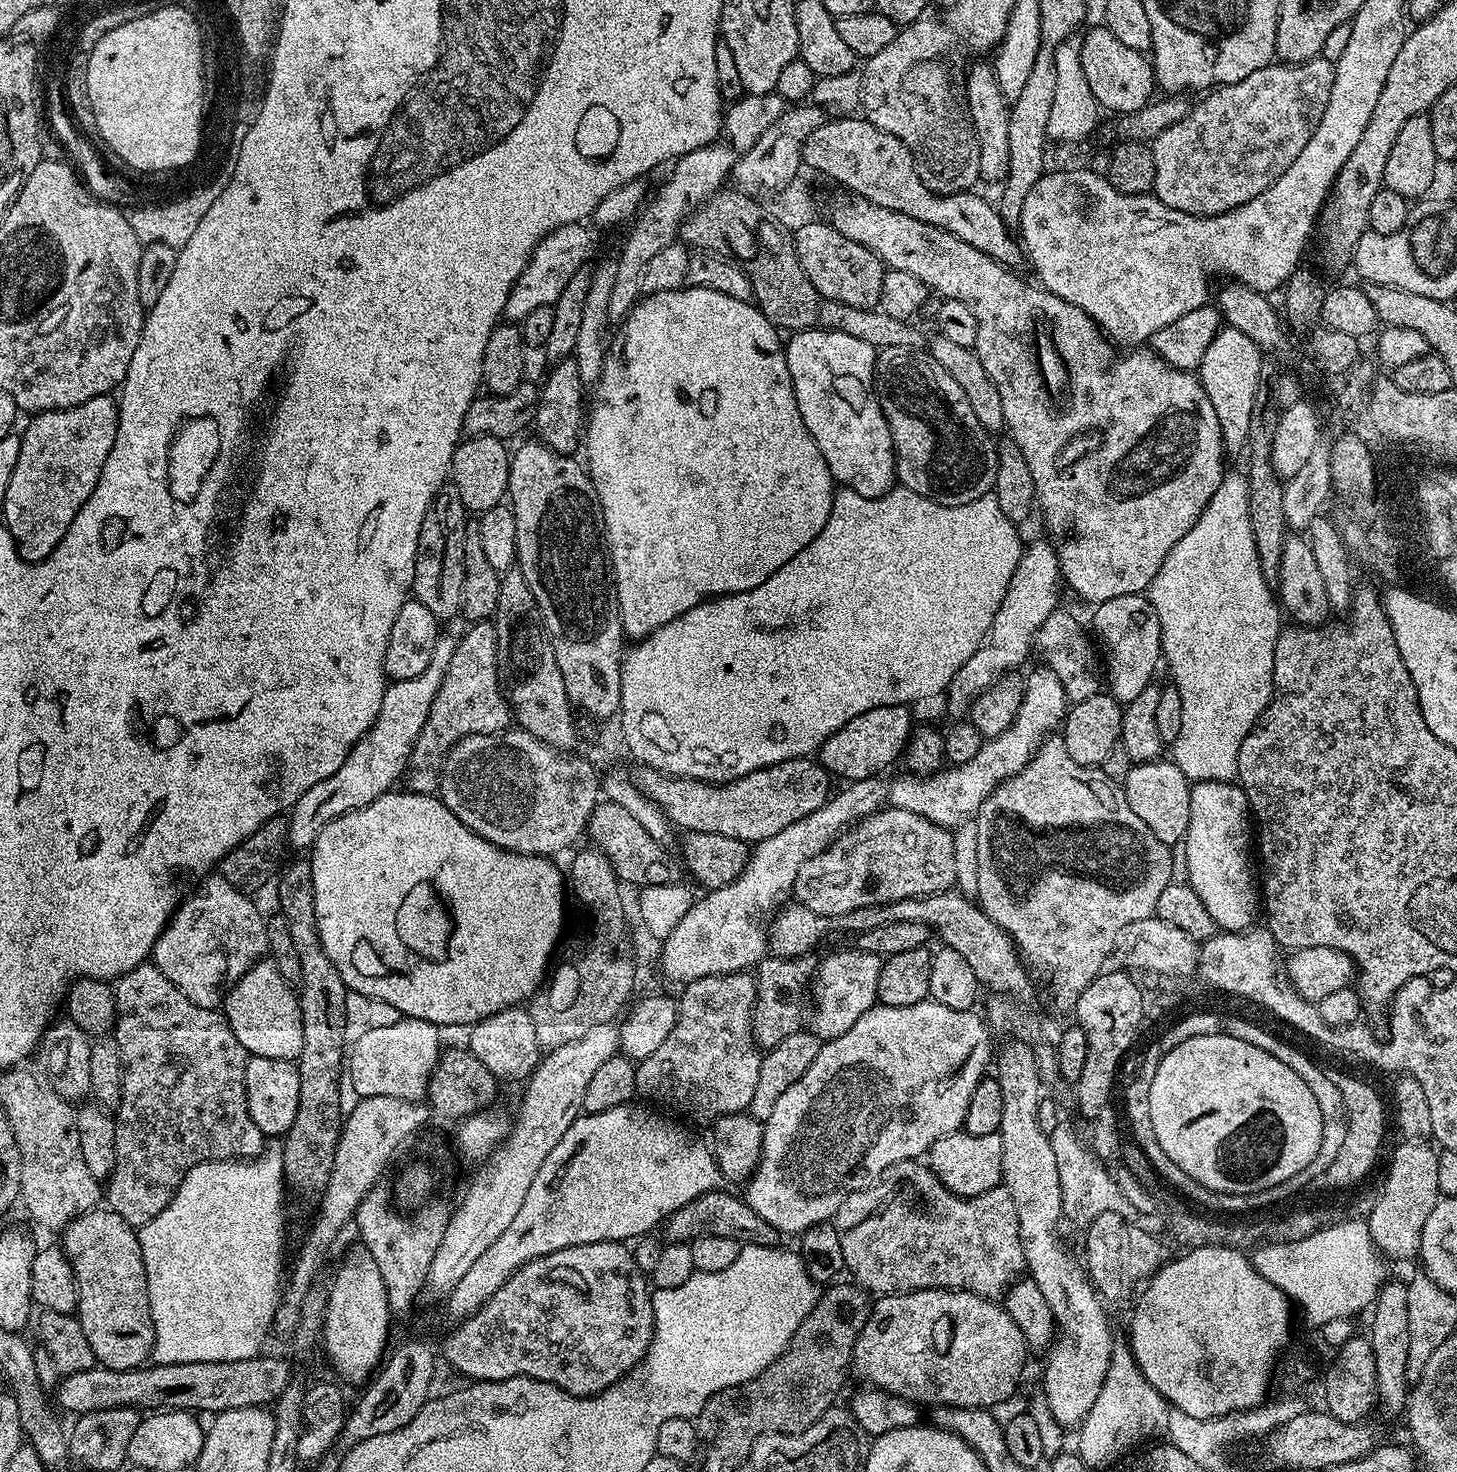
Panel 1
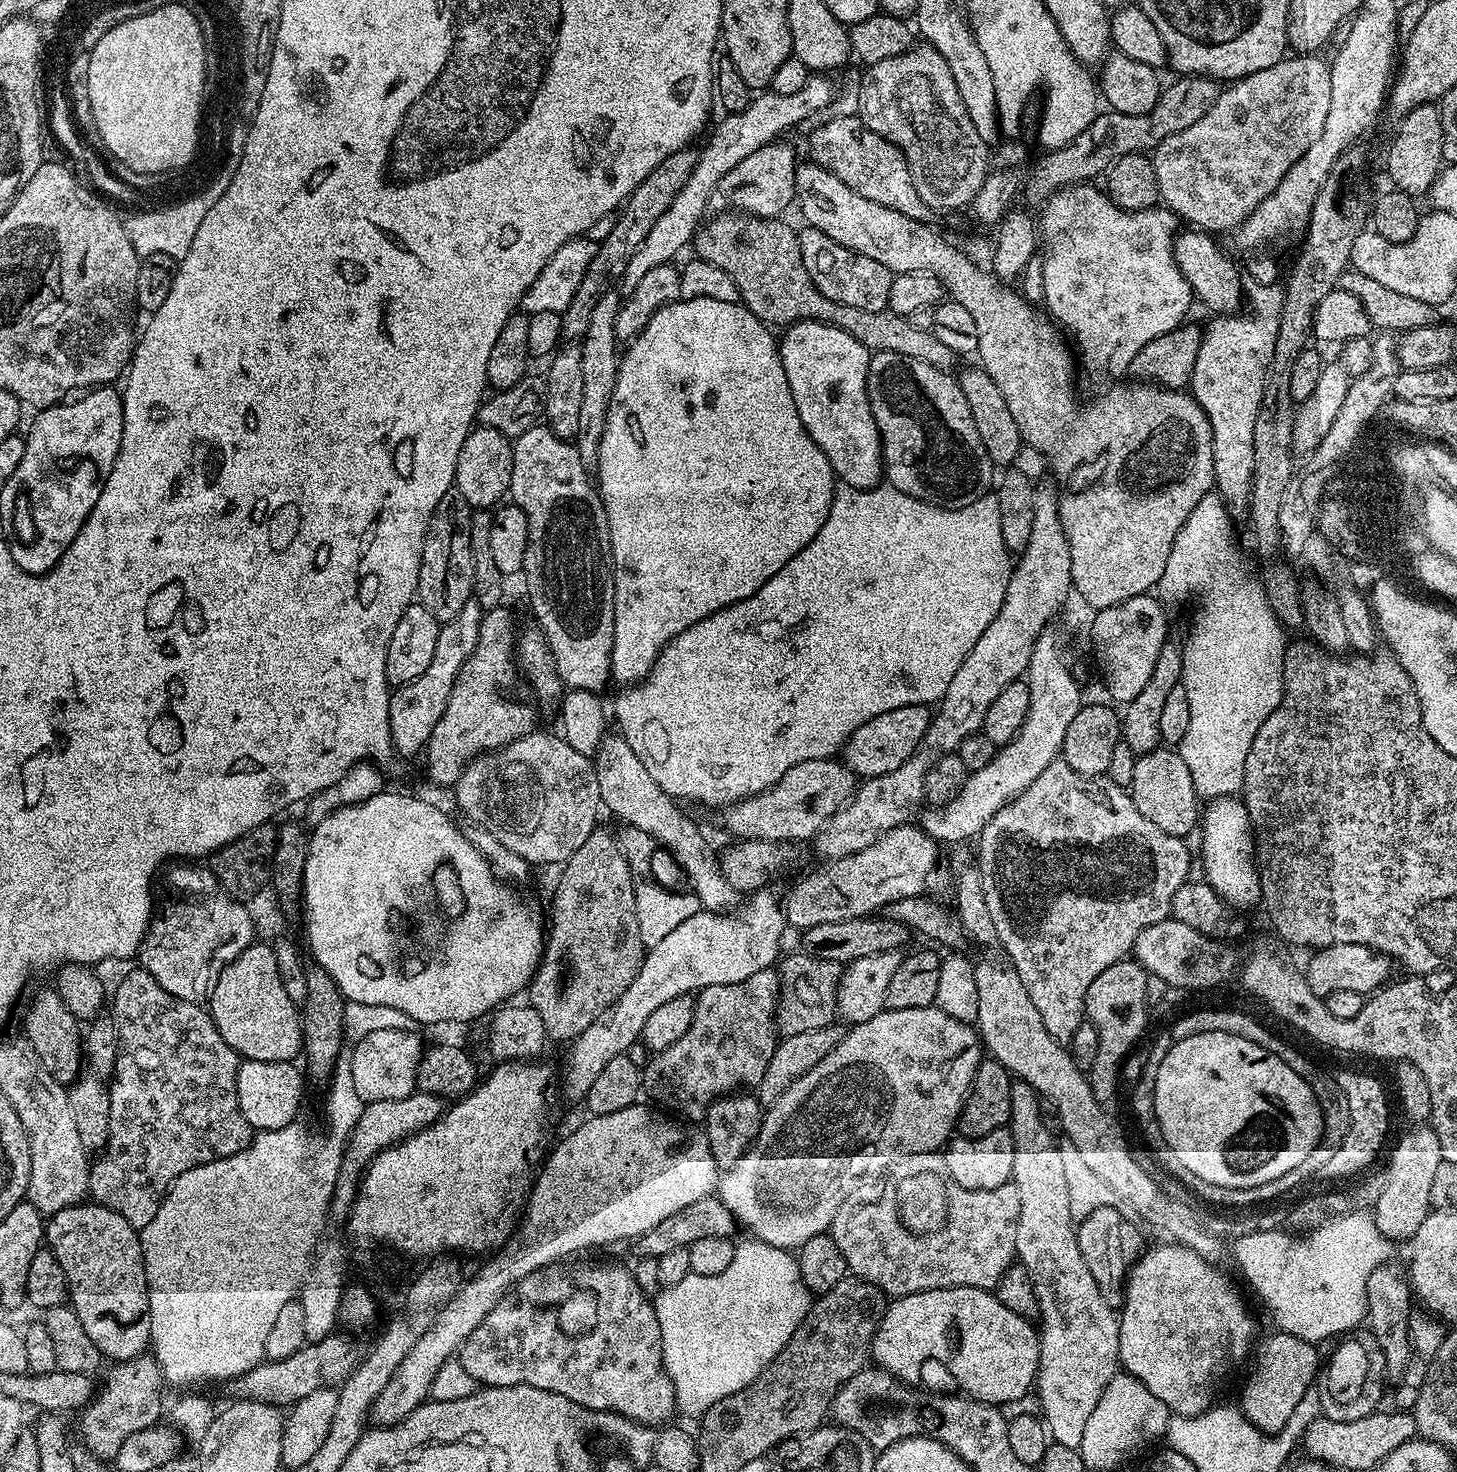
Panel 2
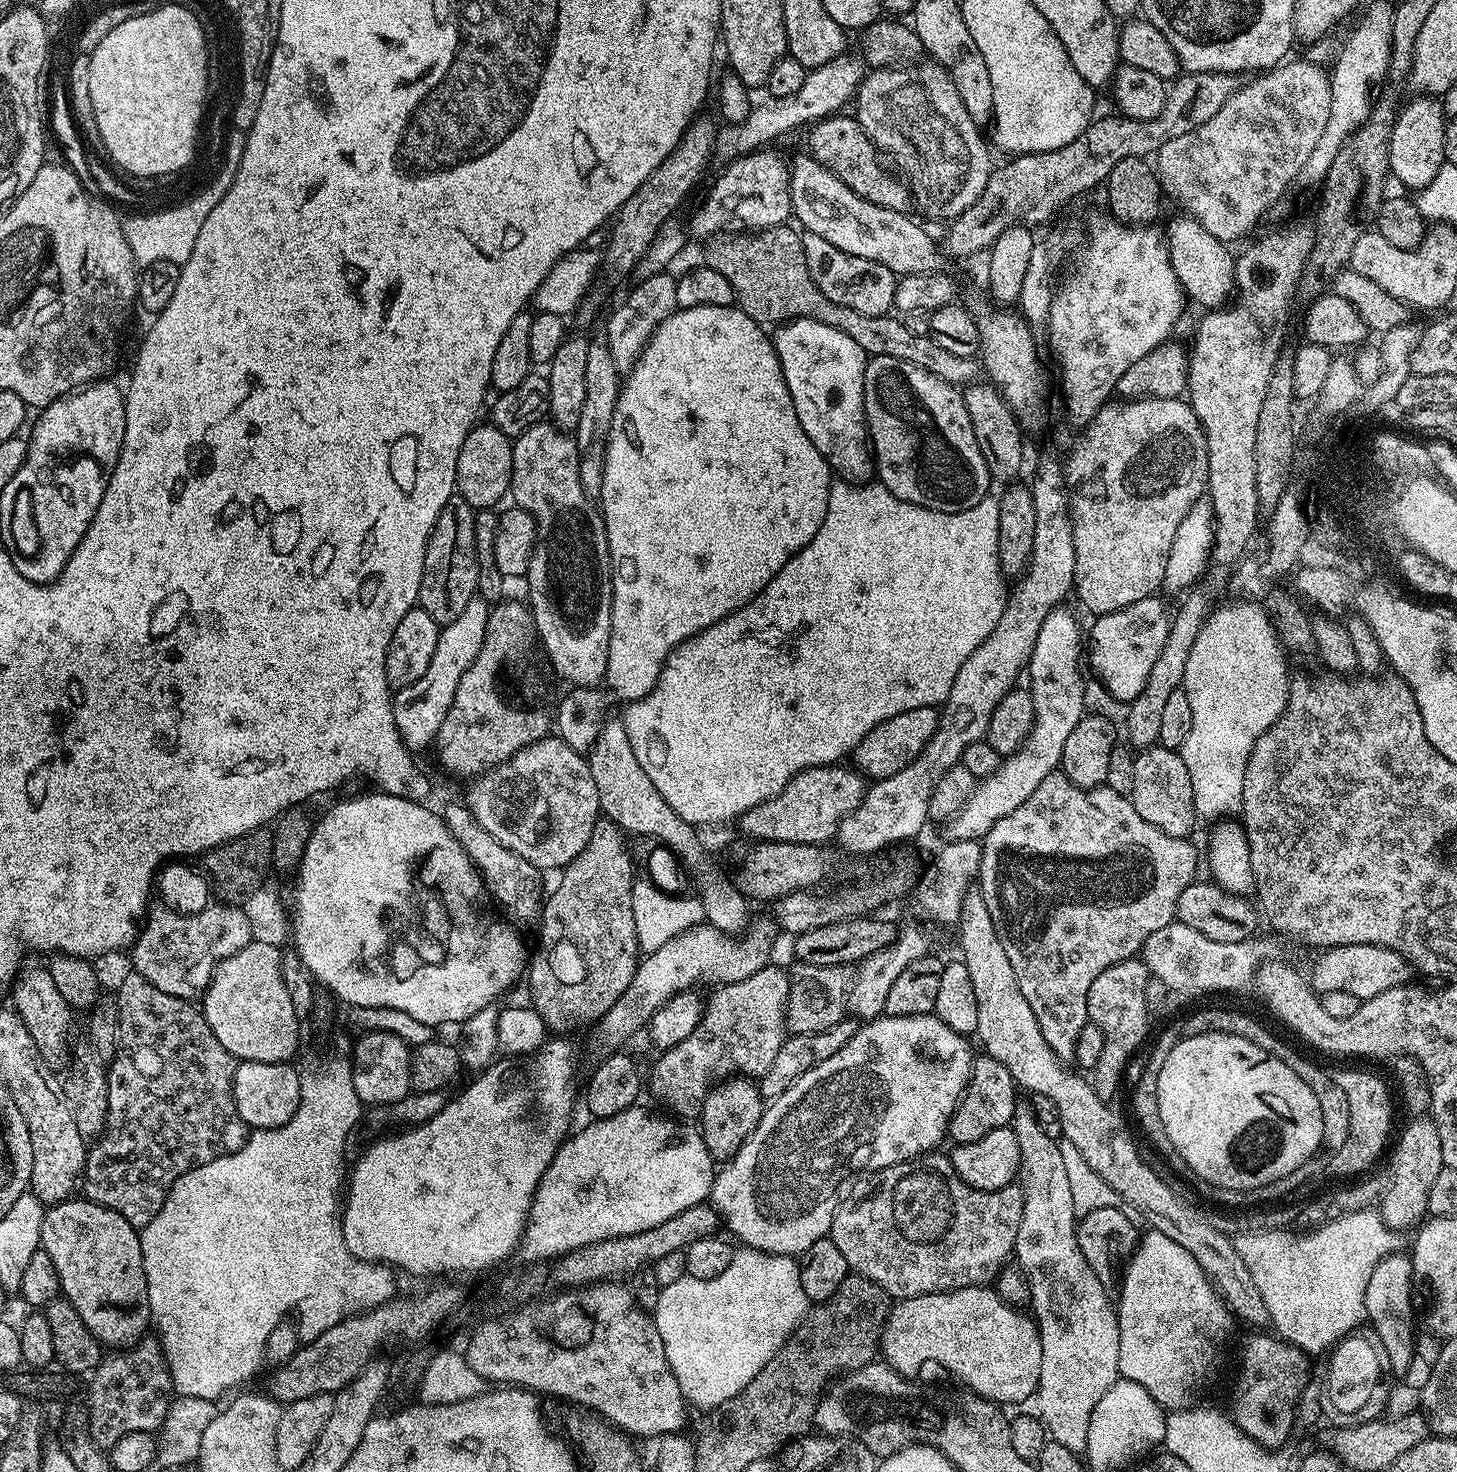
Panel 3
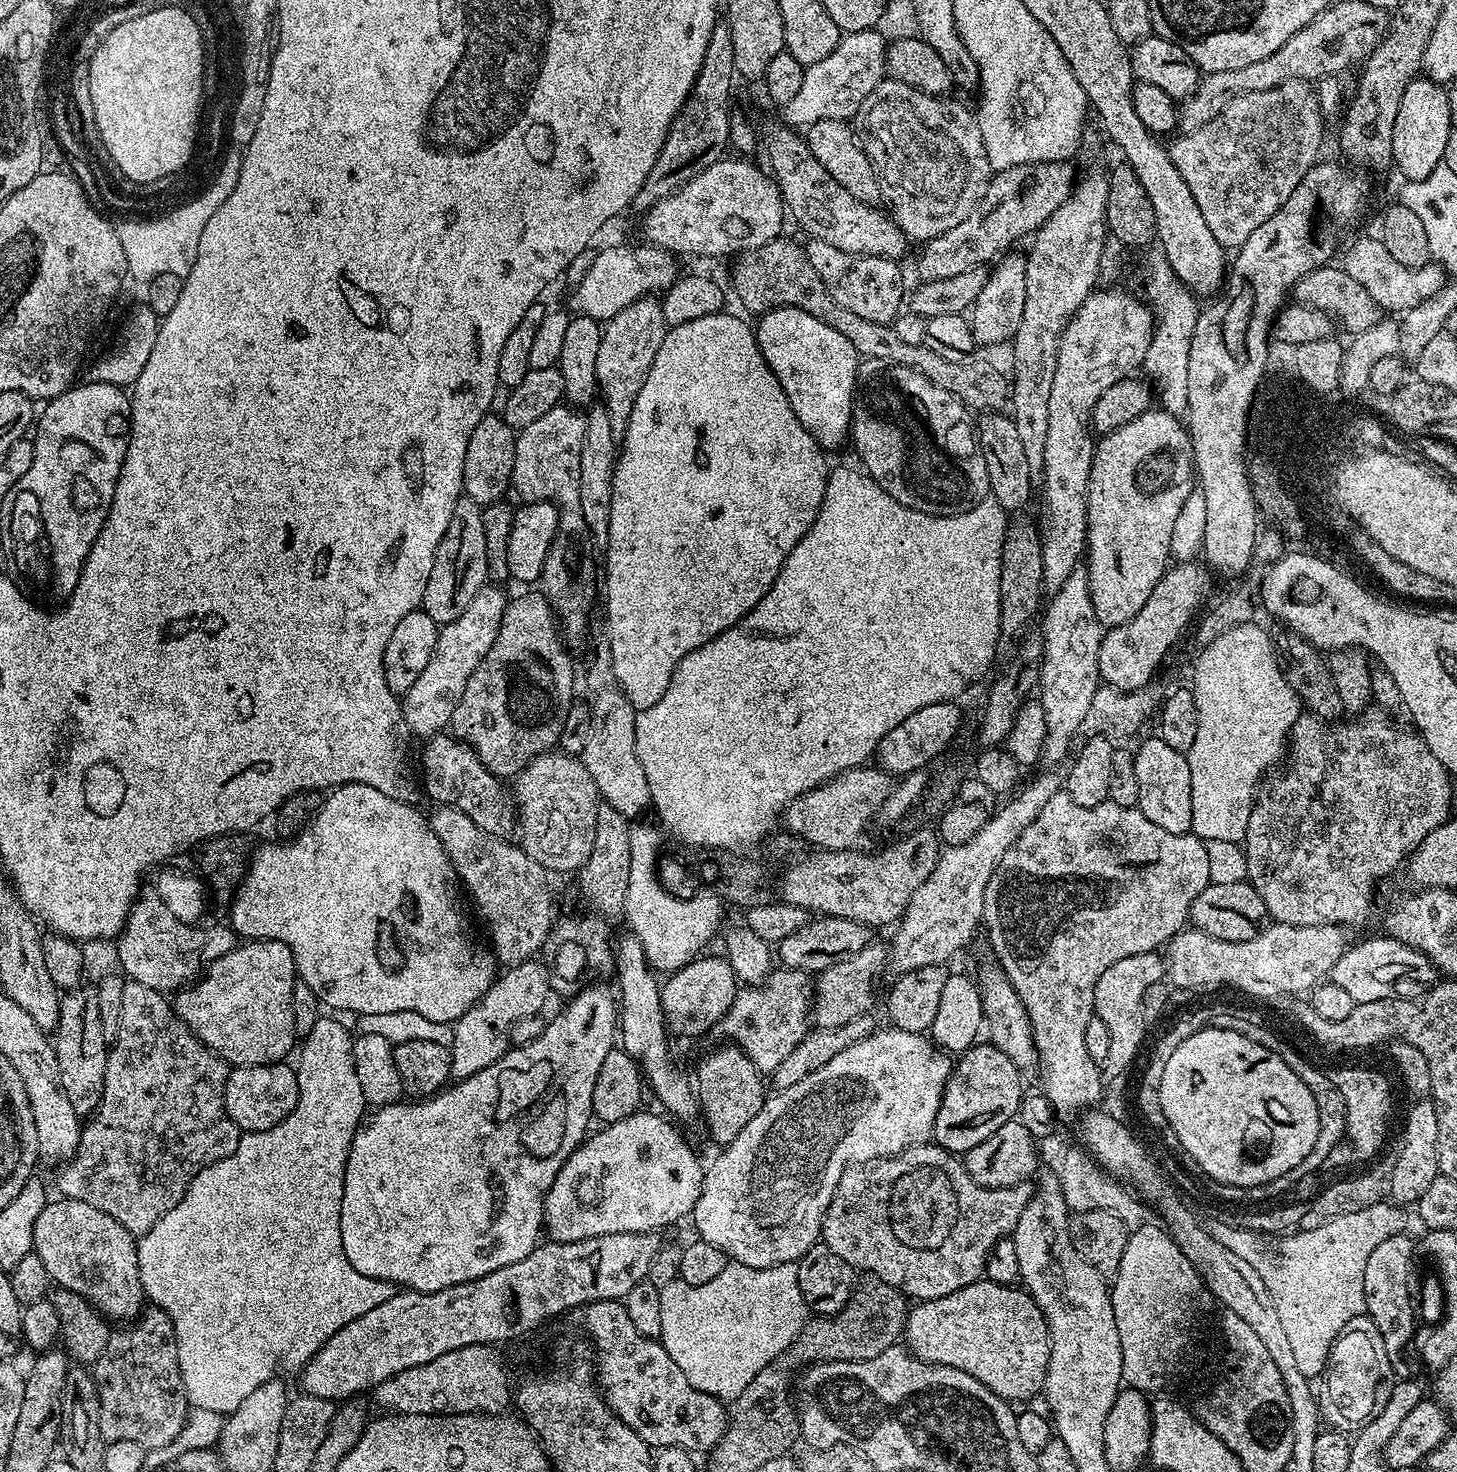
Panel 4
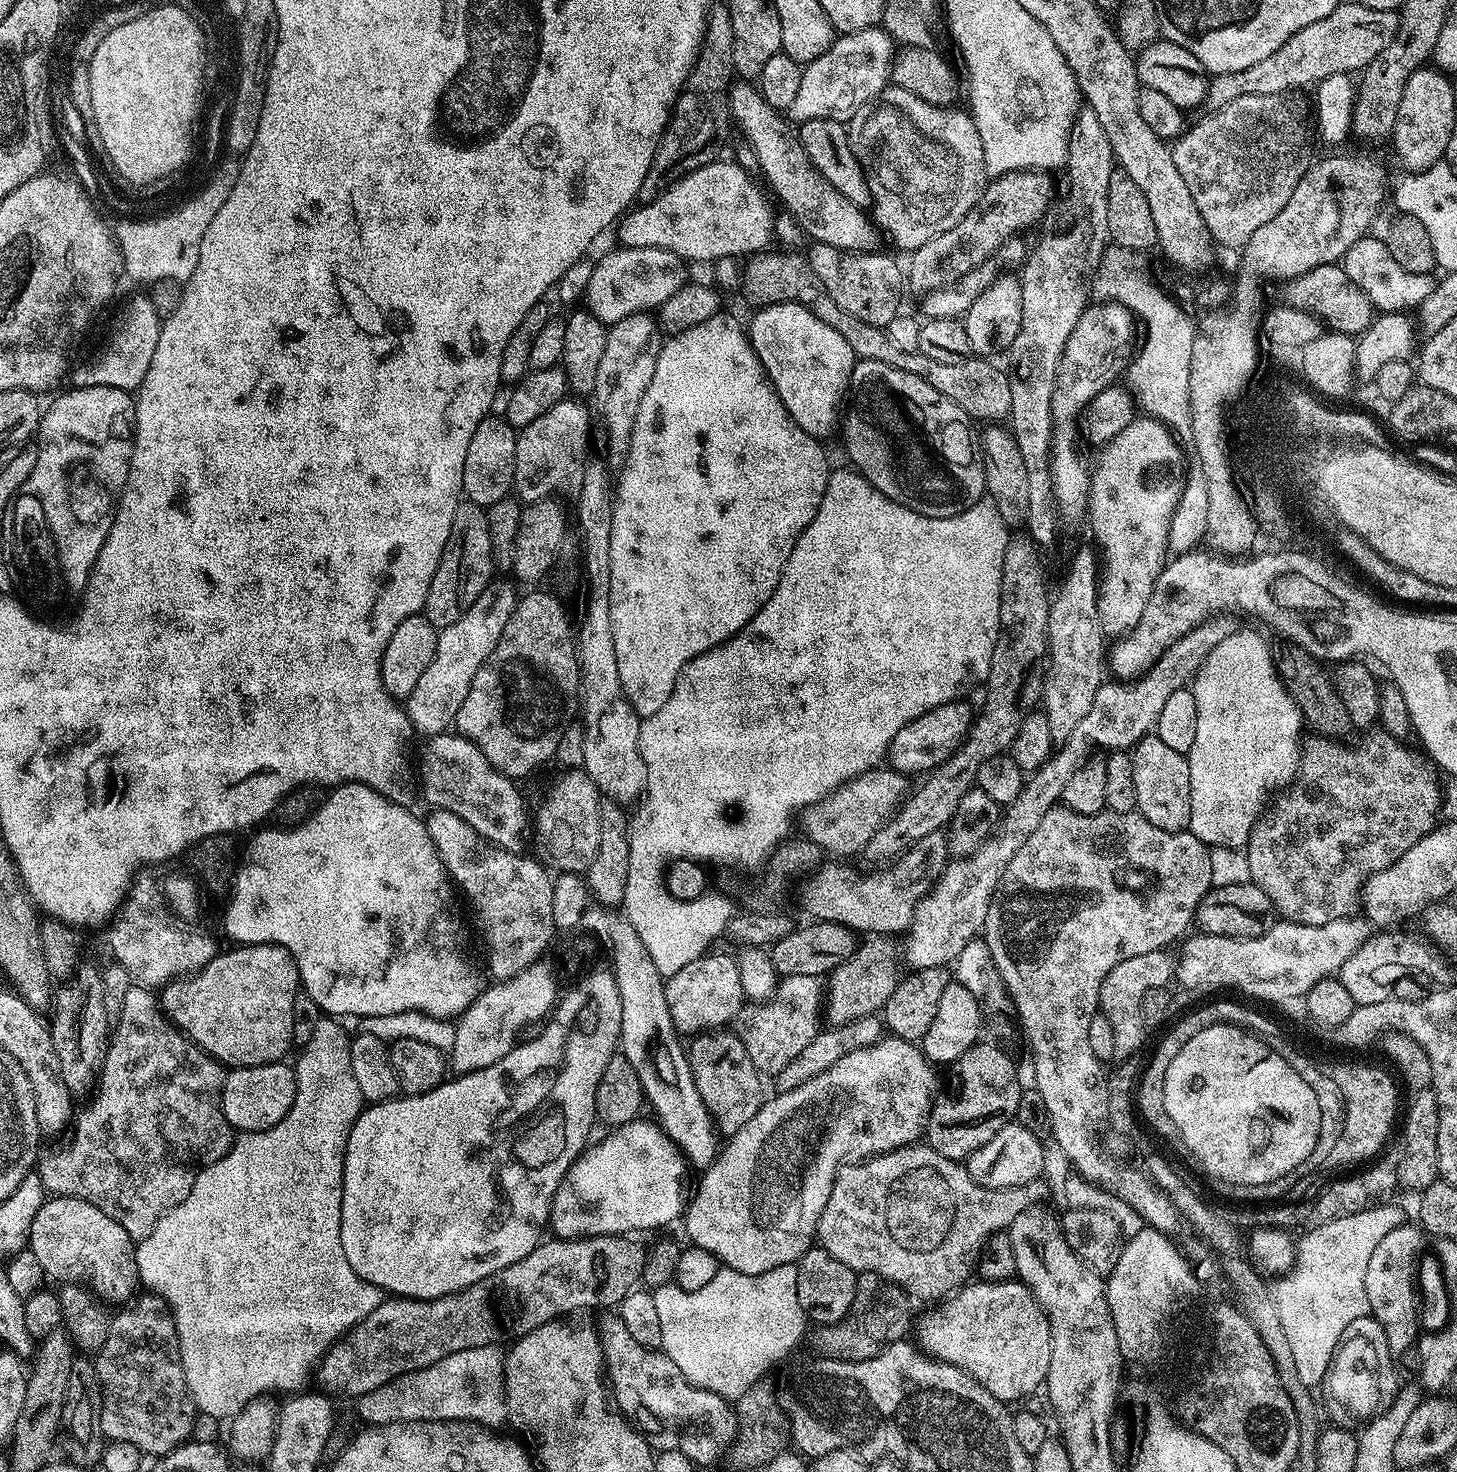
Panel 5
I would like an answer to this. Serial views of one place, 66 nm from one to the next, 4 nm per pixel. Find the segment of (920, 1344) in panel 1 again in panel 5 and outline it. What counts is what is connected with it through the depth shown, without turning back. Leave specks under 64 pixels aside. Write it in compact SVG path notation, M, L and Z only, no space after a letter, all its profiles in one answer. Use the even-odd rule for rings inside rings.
M1019 1279L999 1282L969 1282L955 1293L952 1305L942 1312L936 1312L924 1324L919 1343L923 1351L938 1360L953 1364L963 1372L968 1372L994 1398L1005 1402L1020 1400L1031 1392L1041 1391L1047 1381L1052 1353L1050 1322L1036 1293Z

